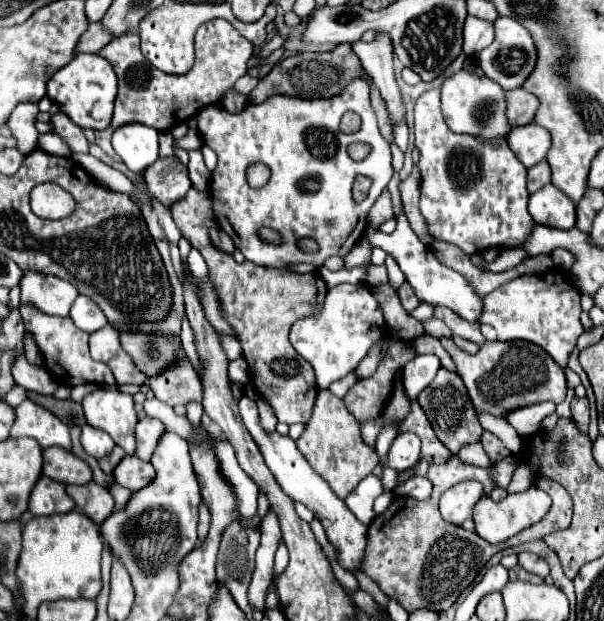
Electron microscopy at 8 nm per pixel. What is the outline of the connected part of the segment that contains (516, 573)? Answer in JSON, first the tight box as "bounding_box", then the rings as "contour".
{"bounding_box":[510,564,544,584],"contour":[[[520,564],[514,566],[514,568],[510,568],[510,580],[526,580],[526,582],[532,582],[532,584],[542,584],[542,582],[544,582],[544,578],[522,570]]]}

